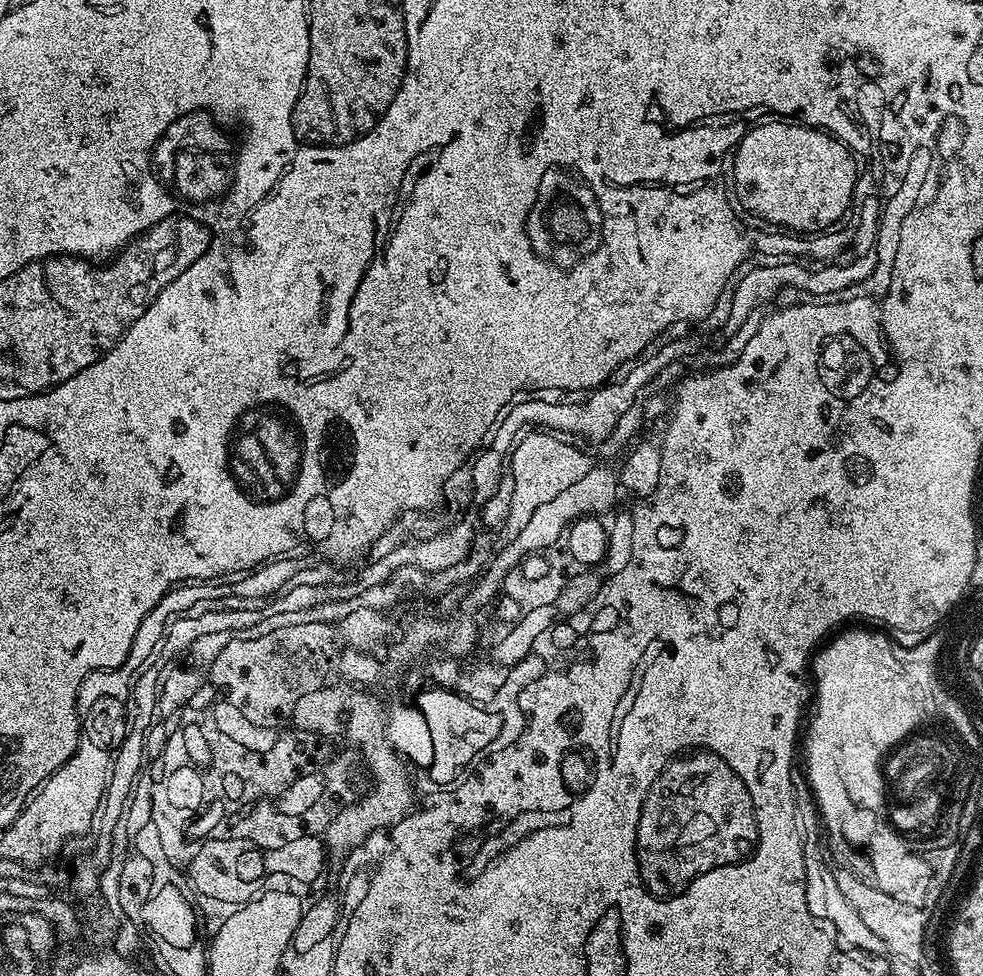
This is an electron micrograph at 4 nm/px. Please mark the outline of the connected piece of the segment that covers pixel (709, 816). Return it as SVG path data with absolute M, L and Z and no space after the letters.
M684 744L684 748L668 752L668 760L660 764L660 772L652 776L652 784L648 784L648 788L644 788L644 796L640 796L636 828L632 828L632 864L636 864L636 880L640 880L644 896L648 896L648 900L656 900L656 904L676 904L676 900L684 900L684 896L692 892L692 884L696 884L696 880L704 880L704 876L712 876L712 872L724 872L724 868L744 868L744 864L752 864L752 860L760 856L760 844L764 844L764 832L760 832L760 804L756 804L756 796L752 796L748 780L728 764L728 756L724 756L724 752L716 752L712 744Z

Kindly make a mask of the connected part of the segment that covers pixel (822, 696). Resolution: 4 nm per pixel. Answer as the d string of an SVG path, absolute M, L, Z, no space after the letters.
M856 626L853 632L841 631L836 634L841 636L833 635L815 653L810 664L810 672L814 677L816 713L812 716L812 725L809 728L807 725L806 735L802 740L802 756L804 752L804 760L808 763L808 780L816 795L815 807L818 812L830 812L830 806L846 806L848 800L856 800L866 806L878 806L878 802L882 802L882 781L876 763L889 745L893 745L908 729L914 727L912 707L916 704L912 701L912 692L908 692L908 680L900 676L900 668L896 668L896 660L892 660L888 644L880 640L884 632L874 630L871 636L864 636L867 629Z

